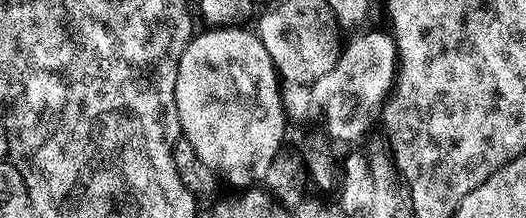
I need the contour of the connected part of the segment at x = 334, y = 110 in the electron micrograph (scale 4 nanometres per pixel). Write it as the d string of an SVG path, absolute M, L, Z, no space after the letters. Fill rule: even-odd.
M383 29L371 30L368 34L359 34L351 43L344 45L339 54L339 60L327 75L317 83L307 85L306 83L286 83L281 90L283 107L286 117L290 121L301 121L311 115L323 114L325 124L324 131L328 139L339 142L355 142L367 134L371 125L376 125L380 117L383 103L387 101L394 85L397 73L397 55L395 53L395 42Z

